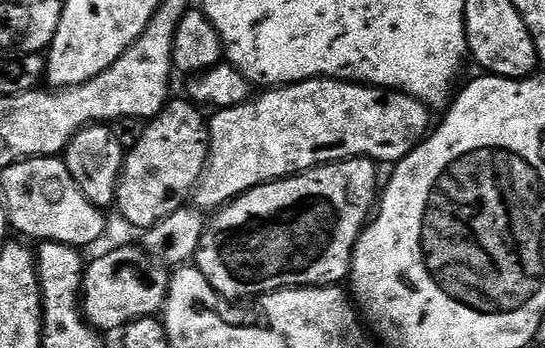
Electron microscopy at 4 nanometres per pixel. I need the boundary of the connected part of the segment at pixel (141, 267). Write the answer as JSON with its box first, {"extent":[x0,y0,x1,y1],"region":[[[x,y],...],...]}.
{"extent":[80,247,171,329],"region":[[[141,247],[114,248],[107,256],[98,256],[94,261],[87,263],[82,277],[82,291],[80,302],[85,317],[93,327],[121,329],[134,320],[143,320],[146,316],[157,317],[165,309],[166,295],[170,292],[171,273],[163,265],[157,264],[146,255]]]}

